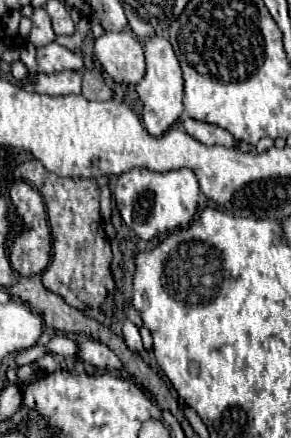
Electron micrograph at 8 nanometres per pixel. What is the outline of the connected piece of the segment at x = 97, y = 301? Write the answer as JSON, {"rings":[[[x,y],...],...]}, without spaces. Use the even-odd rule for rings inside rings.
{"rings":[[[38,159],[26,161],[16,169],[16,179],[26,181],[34,189],[42,193],[48,223],[52,229],[52,245],[54,255],[50,265],[42,273],[42,285],[60,295],[70,307],[76,309],[96,309],[104,303],[108,289],[114,287],[114,279],[110,273],[112,251],[110,241],[102,229],[100,217],[100,187],[94,179],[80,179],[80,177],[58,177],[50,173]],[[56,215],[60,215],[56,221]]]}

